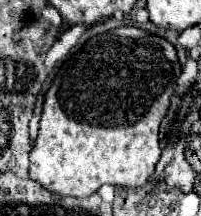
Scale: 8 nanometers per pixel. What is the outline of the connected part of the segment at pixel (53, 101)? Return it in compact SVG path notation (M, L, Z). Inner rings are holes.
M119 27L91 37L61 63L45 93L29 177L53 193L73 197L89 197L101 185L139 187L139 179L149 179L159 161L159 125L167 115L169 97L179 73L181 65L175 47L163 37L137 27Z

